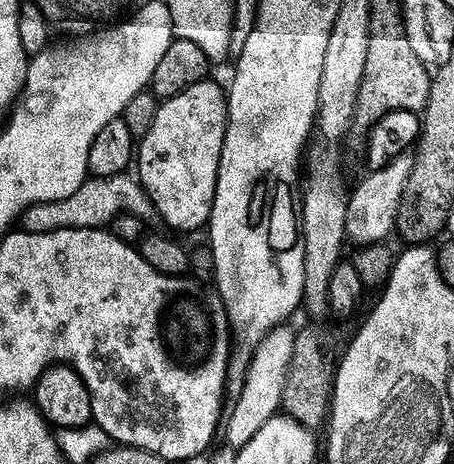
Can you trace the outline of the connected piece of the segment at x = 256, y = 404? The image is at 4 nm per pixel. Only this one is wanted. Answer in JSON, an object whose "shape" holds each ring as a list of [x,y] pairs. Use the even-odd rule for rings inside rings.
{"shape":[[[283,323],[271,329],[252,353],[248,374],[244,377],[244,386],[240,394],[231,402],[232,414],[229,417],[227,414],[222,429],[222,435],[224,433],[232,447],[250,443],[250,439],[254,439],[254,434],[262,428],[262,423],[266,423],[266,419],[275,417],[281,412],[280,394],[284,391],[284,380],[288,374],[288,364],[296,338],[296,333],[290,326],[291,324]]]}

